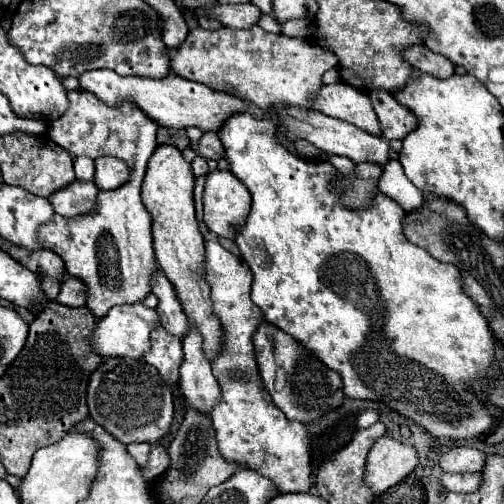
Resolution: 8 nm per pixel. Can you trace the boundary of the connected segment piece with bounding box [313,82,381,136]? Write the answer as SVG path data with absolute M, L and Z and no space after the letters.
M335 82L321 86L317 100L313 100L313 108L331 118L341 118L373 136L381 134L379 120L369 102L369 96L357 92L355 88L349 88L349 84Z

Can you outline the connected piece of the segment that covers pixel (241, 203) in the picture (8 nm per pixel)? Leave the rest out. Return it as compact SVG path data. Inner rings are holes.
M213 170L203 190L203 222L221 238L235 240L251 210L251 194L229 170Z

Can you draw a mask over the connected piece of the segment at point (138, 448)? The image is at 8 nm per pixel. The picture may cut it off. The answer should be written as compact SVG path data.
M141 442L141 444L129 444L129 446L127 446L129 456L133 456L133 458L135 458L135 462L137 462L139 466L147 464L149 450L151 450L151 444L147 444L147 442Z

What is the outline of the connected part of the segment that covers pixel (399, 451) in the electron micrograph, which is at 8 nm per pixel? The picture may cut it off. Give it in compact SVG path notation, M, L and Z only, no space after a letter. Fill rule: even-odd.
M389 434L375 440L367 458L365 484L381 494L401 482L413 468L419 464L417 450L409 444L403 444Z

